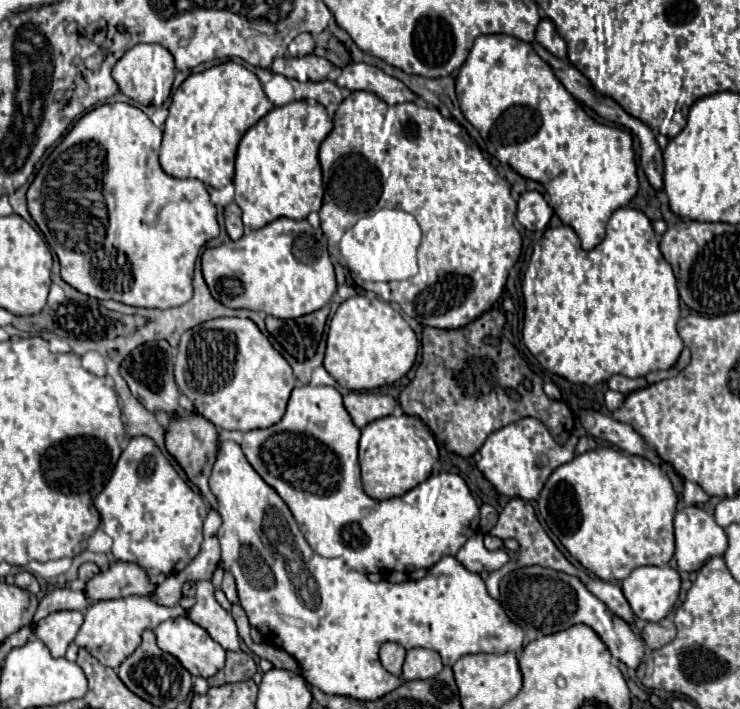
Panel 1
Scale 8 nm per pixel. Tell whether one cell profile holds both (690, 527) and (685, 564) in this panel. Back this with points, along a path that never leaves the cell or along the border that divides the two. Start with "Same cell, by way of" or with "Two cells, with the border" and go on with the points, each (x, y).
Same cell, by way of (692, 539)

